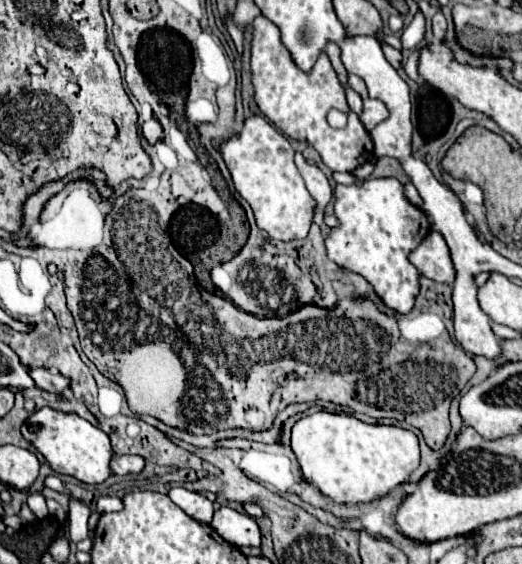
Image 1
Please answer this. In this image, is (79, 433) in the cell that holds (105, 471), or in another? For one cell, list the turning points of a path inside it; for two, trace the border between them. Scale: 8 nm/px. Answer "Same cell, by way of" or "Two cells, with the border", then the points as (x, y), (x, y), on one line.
Same cell, by way of (92, 453)

